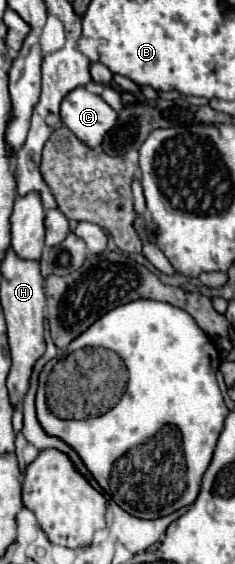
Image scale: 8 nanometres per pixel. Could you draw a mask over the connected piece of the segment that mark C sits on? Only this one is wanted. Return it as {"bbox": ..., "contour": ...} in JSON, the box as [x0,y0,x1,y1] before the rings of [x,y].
{"bbox":[60,87,118,147],"contour":[[[76,87],[62,99],[60,117],[64,125],[88,147],[98,147],[102,143],[102,135],[106,135],[106,131],[114,127],[114,119],[118,119],[114,109],[86,87]]]}

